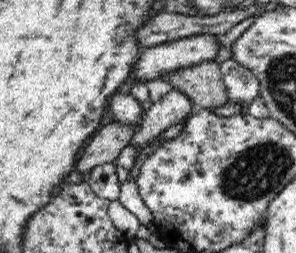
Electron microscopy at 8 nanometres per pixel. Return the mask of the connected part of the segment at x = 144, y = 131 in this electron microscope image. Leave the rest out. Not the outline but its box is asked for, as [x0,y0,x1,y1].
[131,89,195,150]

